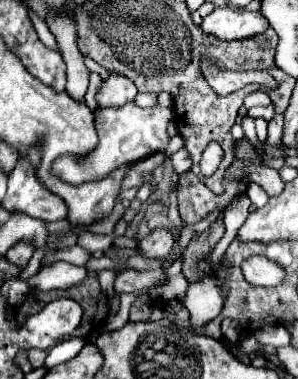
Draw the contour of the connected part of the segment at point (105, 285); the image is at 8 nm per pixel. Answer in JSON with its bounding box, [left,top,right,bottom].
[99,269,115,297]

